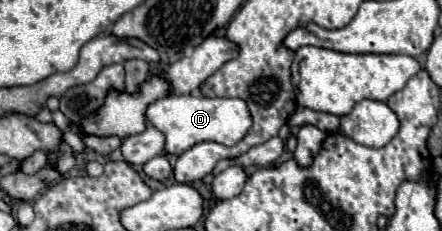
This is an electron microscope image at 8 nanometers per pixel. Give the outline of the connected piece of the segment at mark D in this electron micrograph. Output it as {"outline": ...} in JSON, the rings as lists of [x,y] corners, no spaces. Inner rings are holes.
{"outline":[[[188,94],[166,96],[152,102],[146,110],[148,122],[166,134],[166,152],[182,154],[194,144],[212,140],[224,146],[238,144],[252,126],[252,114],[240,98],[196,98]]]}

